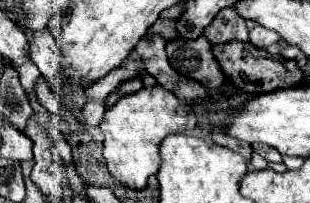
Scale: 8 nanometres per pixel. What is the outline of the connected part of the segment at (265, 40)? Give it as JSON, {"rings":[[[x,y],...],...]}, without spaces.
{"rings":[[[247,21],[247,29],[249,29],[249,41],[251,41],[251,45],[255,45],[259,49],[261,47],[267,49],[269,45],[273,45],[273,43],[277,43],[281,39],[279,33],[263,29],[263,25],[259,25],[257,21]]]}

